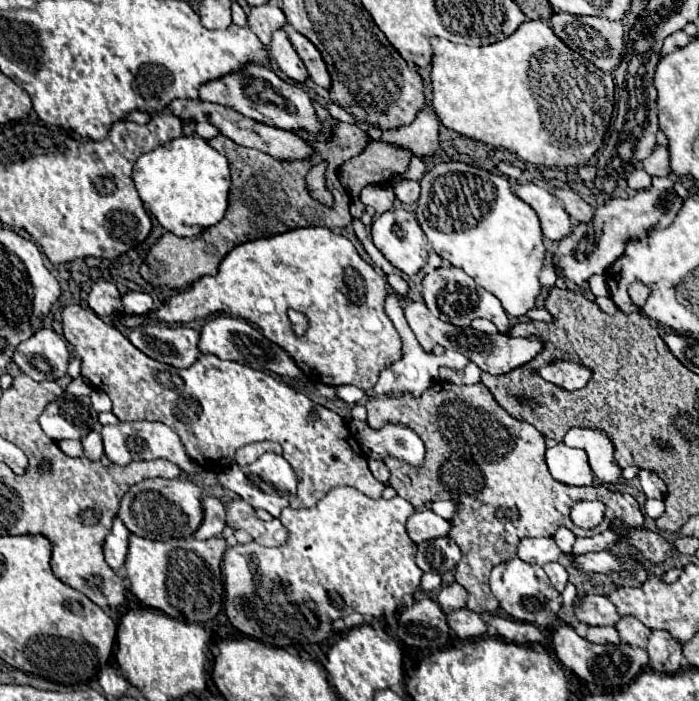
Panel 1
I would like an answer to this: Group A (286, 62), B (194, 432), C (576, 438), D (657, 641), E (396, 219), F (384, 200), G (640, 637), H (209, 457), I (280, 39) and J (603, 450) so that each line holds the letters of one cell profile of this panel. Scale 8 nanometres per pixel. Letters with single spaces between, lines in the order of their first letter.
A I
B H
C J
D
E
F
G

